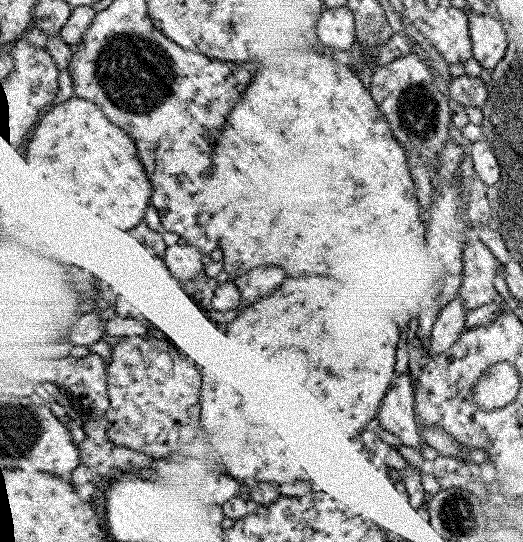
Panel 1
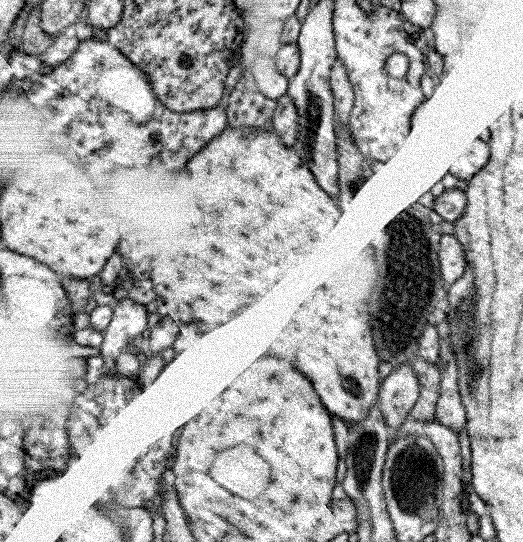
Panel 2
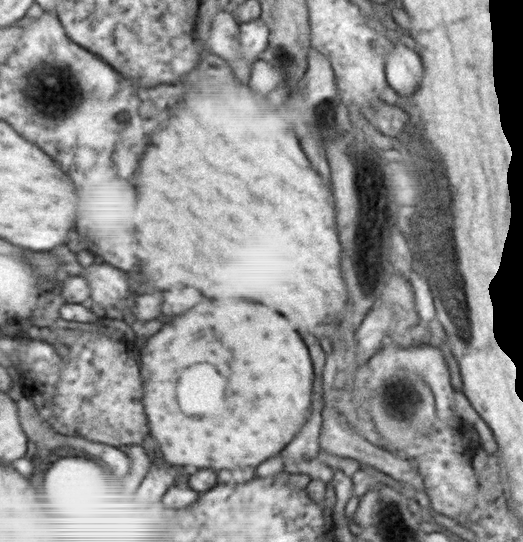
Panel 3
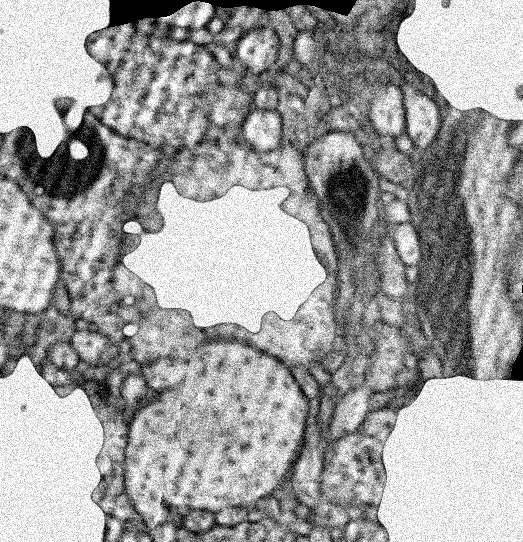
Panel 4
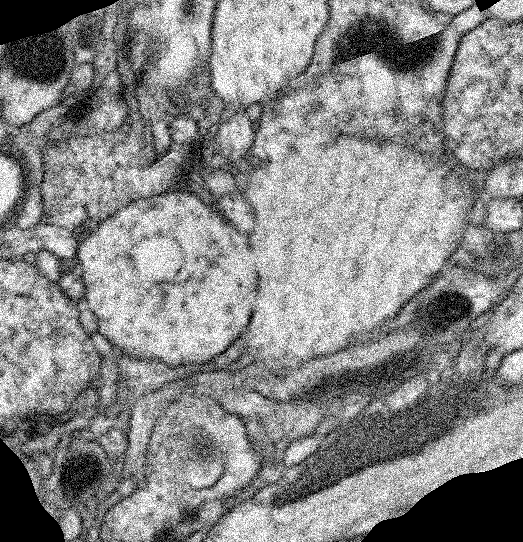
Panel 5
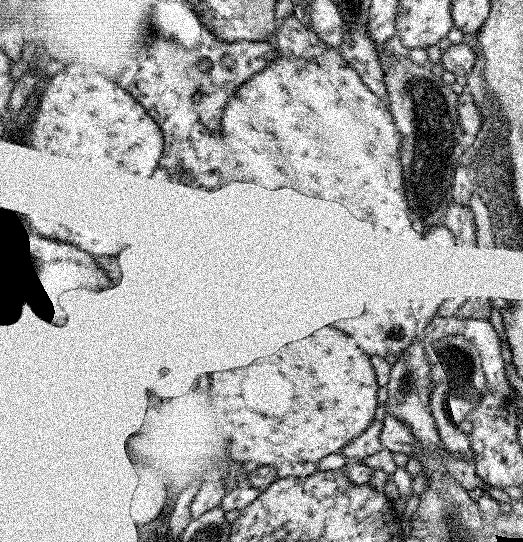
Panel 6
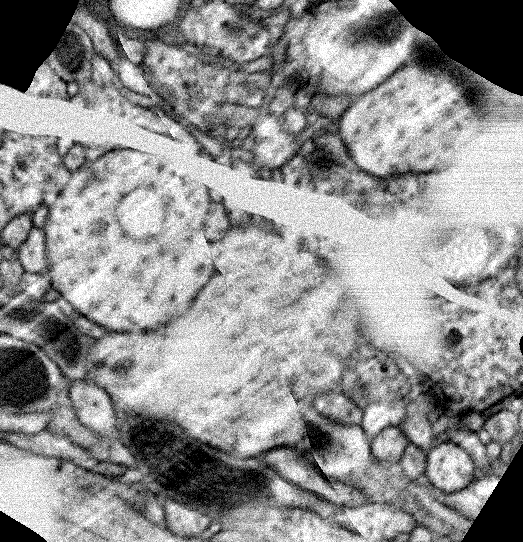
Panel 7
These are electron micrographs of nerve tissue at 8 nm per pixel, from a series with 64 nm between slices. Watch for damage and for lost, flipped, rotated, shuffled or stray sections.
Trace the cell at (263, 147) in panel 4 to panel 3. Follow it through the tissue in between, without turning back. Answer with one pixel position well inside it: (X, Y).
(254, 36)

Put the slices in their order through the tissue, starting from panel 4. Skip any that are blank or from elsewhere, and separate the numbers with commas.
4, 1, 5, 3, 6, 2, 7

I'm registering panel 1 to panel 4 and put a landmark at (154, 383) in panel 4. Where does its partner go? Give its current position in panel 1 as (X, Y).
(245, 293)

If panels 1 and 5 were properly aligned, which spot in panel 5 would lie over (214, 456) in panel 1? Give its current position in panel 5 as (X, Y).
(92, 226)

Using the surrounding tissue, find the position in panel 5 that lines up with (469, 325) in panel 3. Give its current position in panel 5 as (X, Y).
(290, 502)

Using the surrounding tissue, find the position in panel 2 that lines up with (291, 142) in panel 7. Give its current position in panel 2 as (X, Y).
(123, 309)

